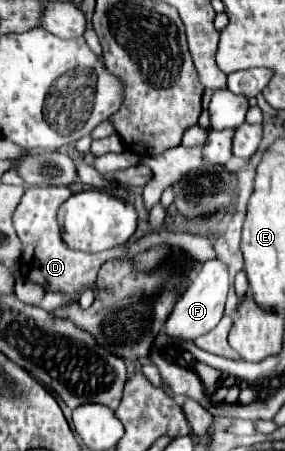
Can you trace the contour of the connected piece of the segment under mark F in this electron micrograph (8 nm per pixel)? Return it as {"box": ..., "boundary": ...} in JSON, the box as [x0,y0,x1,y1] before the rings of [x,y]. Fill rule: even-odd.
{"box":[164,259,228,341],"boundary":[[[218,259],[206,261],[202,265],[202,269],[196,273],[196,277],[192,277],[190,285],[186,287],[186,291],[176,301],[170,317],[166,319],[164,331],[168,331],[168,335],[176,335],[178,339],[192,339],[192,341],[196,337],[208,333],[210,329],[214,329],[218,325],[218,321],[224,315],[226,293],[228,293],[228,271],[226,271],[226,265],[222,261],[218,261]]]}

